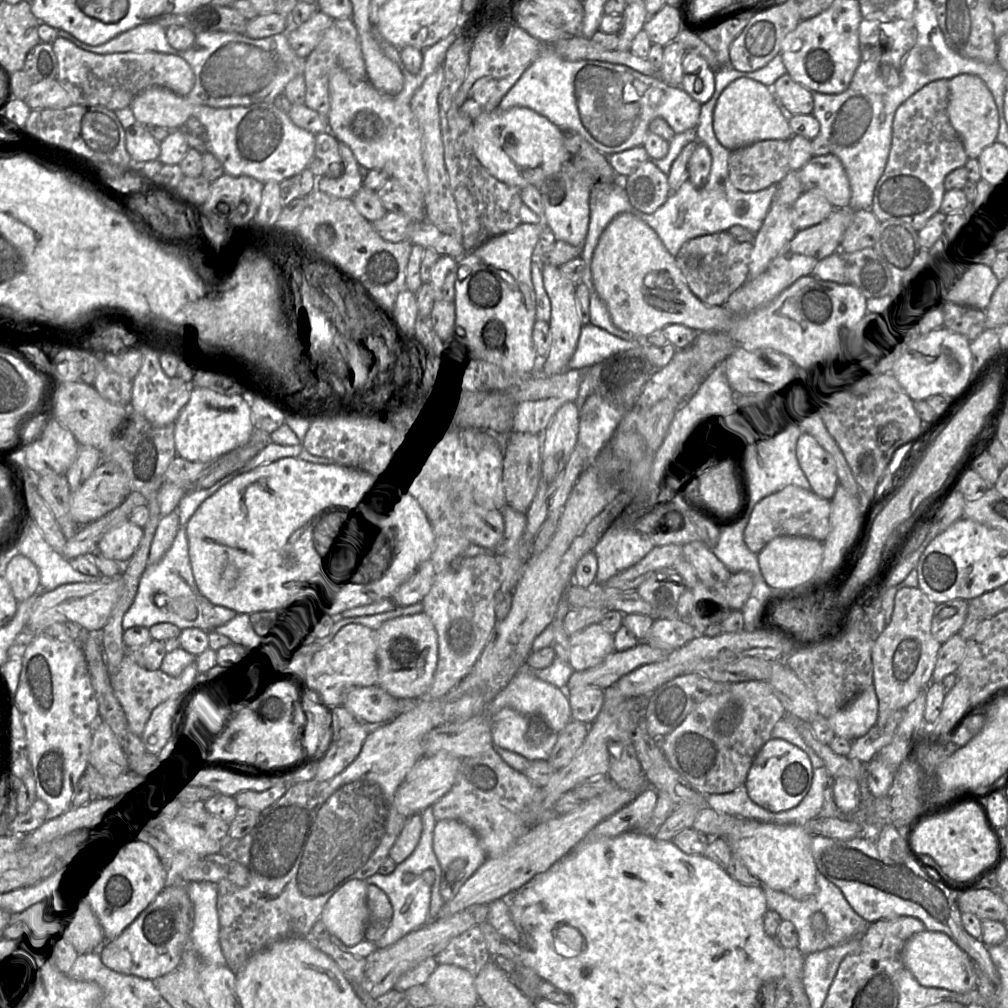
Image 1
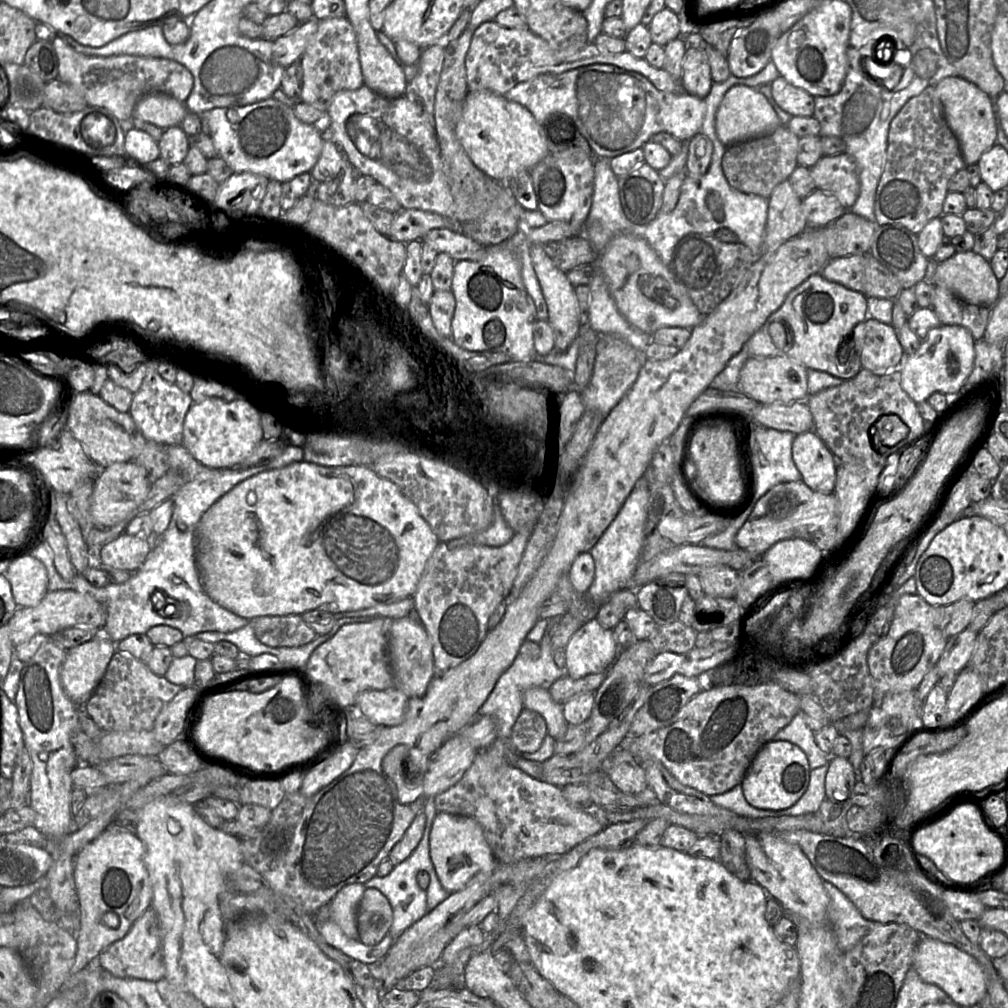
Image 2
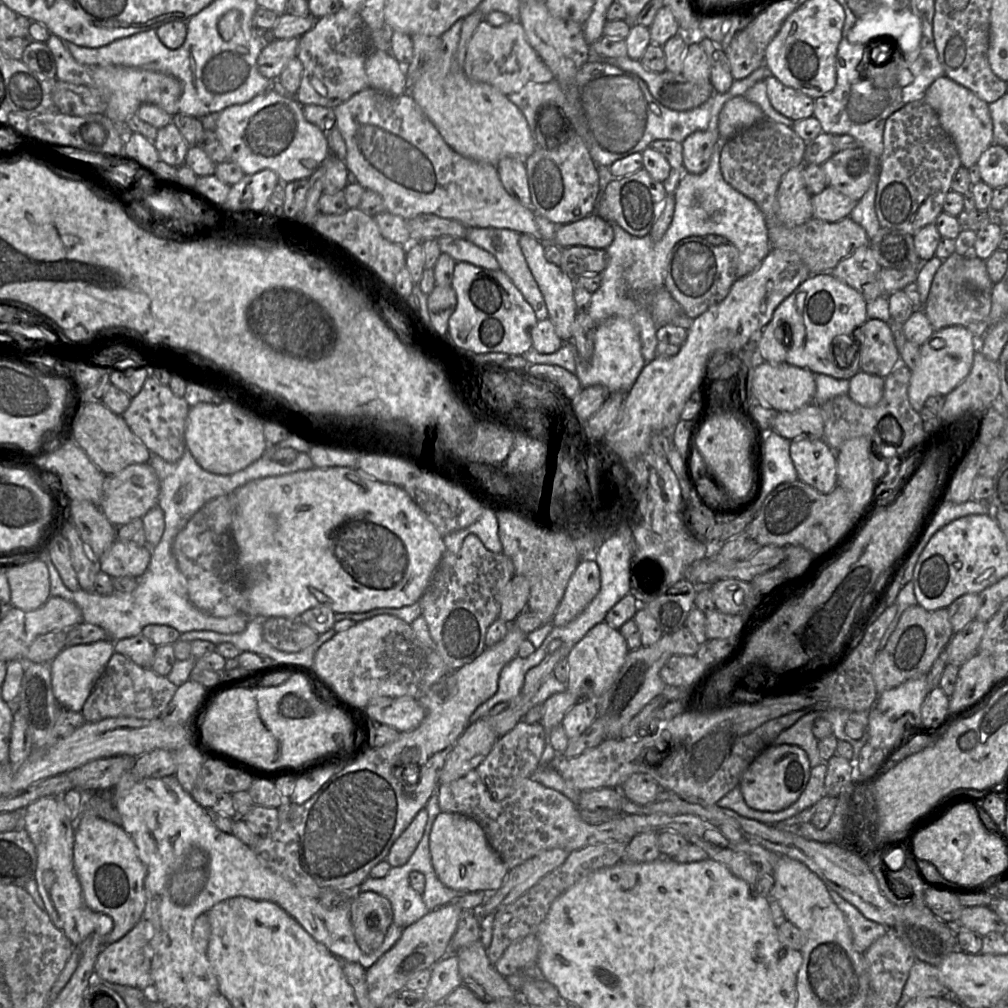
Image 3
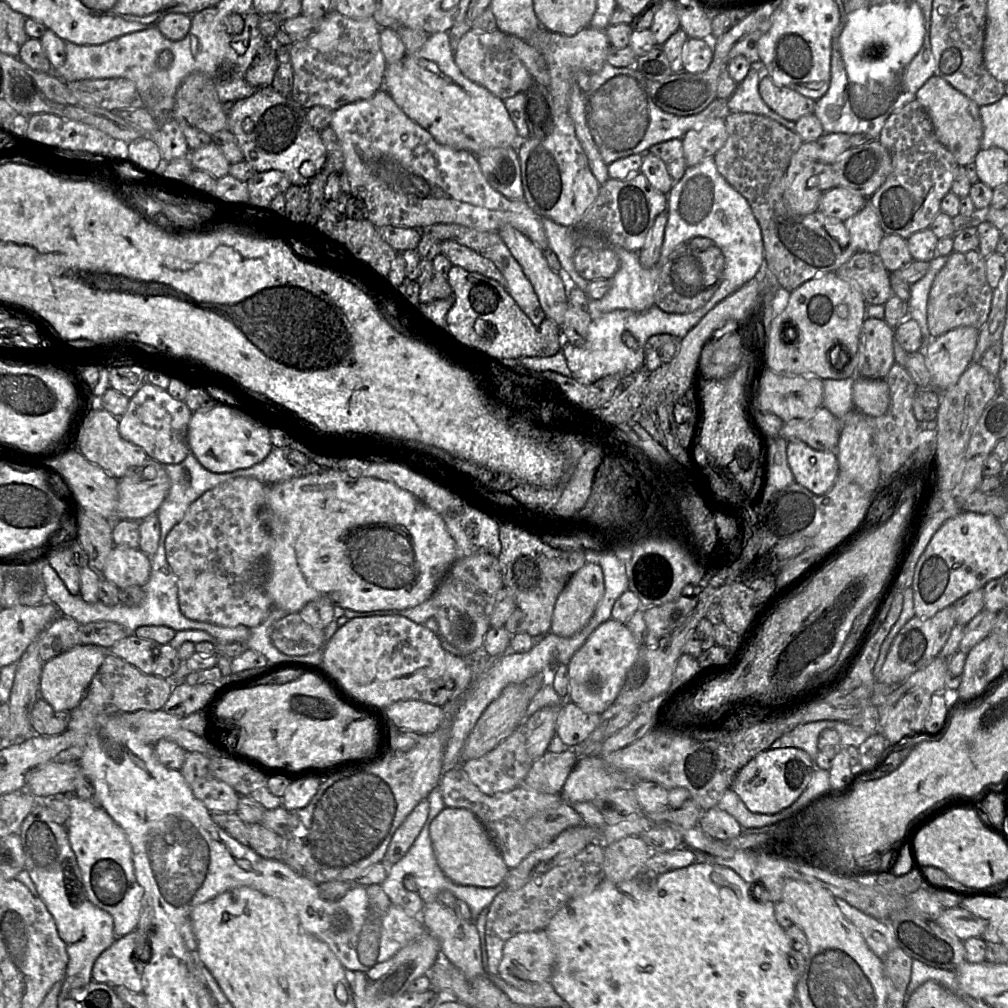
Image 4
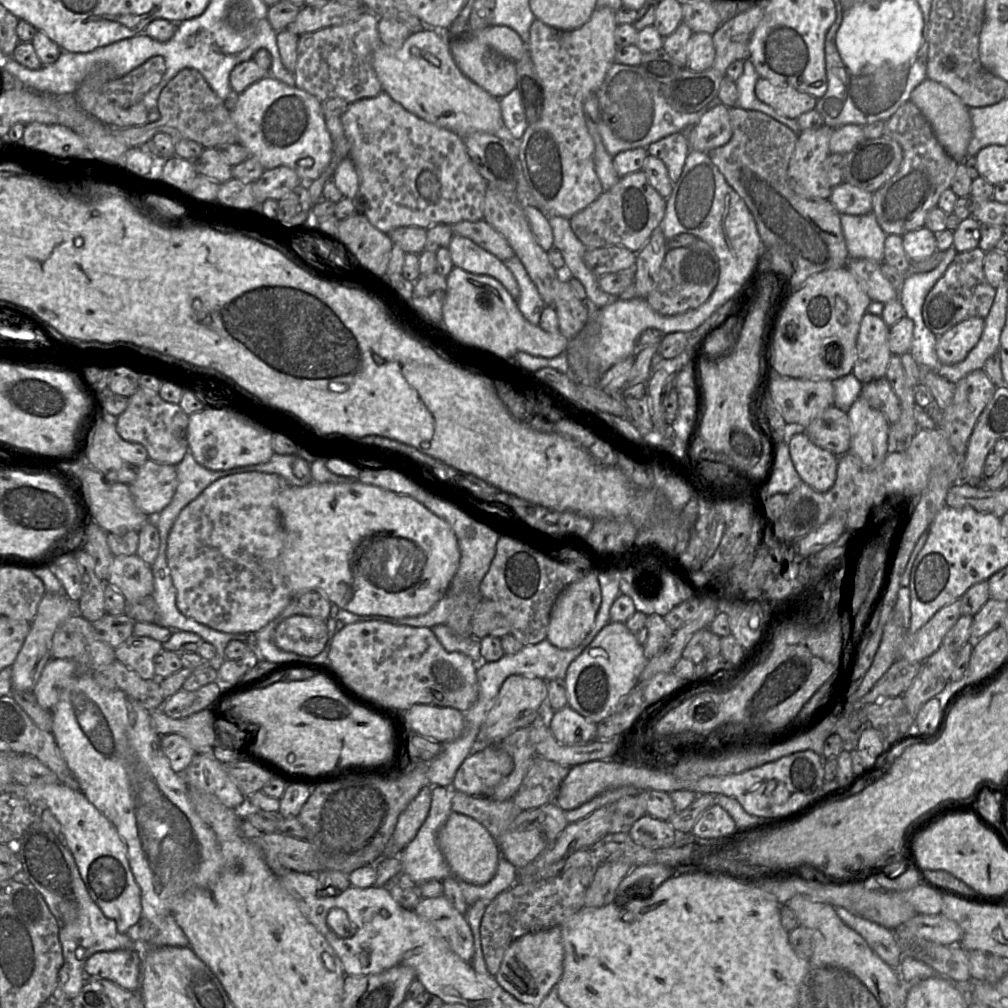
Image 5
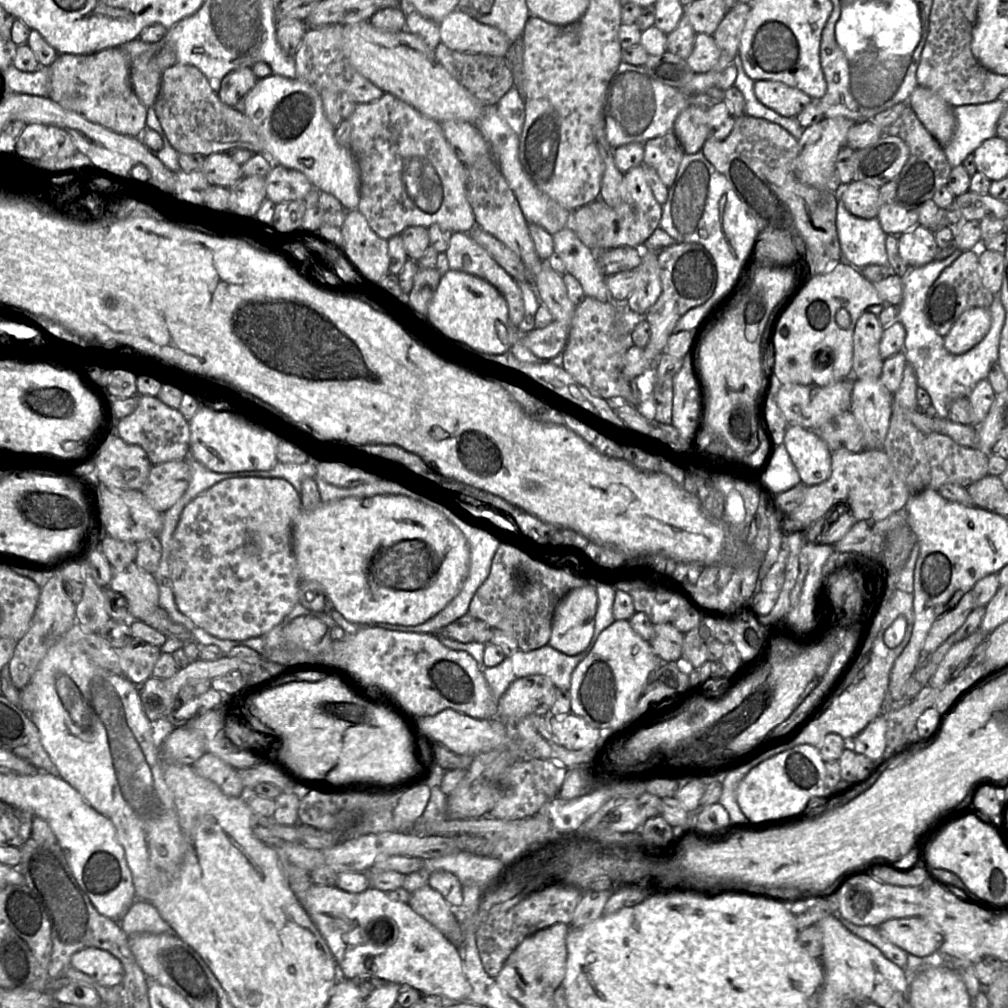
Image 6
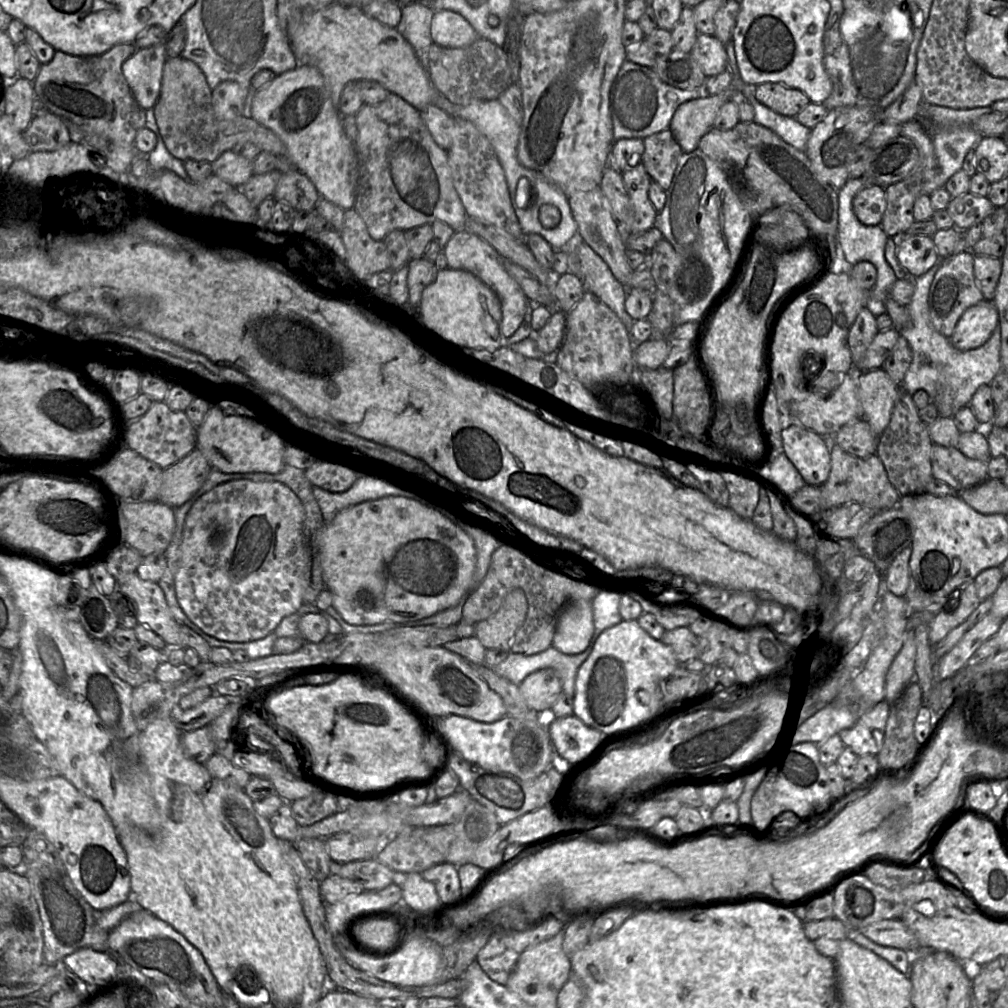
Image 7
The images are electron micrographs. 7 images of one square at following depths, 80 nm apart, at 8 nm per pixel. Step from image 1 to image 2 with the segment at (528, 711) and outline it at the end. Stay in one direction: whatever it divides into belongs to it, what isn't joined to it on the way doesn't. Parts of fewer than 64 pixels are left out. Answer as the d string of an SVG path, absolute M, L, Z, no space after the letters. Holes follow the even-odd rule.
M531 687L523 694L523 705L525 709L539 713L546 722L548 735L555 742L566 734L569 727L563 711L563 705L555 702L549 689L542 687Z

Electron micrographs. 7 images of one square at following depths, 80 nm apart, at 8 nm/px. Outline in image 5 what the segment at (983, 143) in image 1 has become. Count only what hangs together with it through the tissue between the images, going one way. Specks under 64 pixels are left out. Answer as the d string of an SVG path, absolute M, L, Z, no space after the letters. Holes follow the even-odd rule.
M925 79L912 91L909 101L914 103L927 119L945 152L957 163L962 163L972 138L969 108L950 89L930 79Z

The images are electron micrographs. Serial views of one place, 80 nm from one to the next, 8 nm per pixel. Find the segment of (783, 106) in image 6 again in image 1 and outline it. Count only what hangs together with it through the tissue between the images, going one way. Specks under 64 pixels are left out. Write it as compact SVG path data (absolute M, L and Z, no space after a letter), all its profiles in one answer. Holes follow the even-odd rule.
M785 73L780 78L778 78L773 84L773 86L767 87L772 87L772 92L775 98L780 100L783 106L789 111L789 114L793 115L812 114L814 107L812 92L806 87L802 86L801 84L795 82L788 73Z

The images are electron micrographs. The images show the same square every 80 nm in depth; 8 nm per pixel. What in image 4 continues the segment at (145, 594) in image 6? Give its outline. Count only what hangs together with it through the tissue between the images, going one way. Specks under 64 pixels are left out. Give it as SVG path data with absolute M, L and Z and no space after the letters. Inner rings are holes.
M114 546L100 575L122 589L143 587L149 580L150 572L150 556L140 549Z

